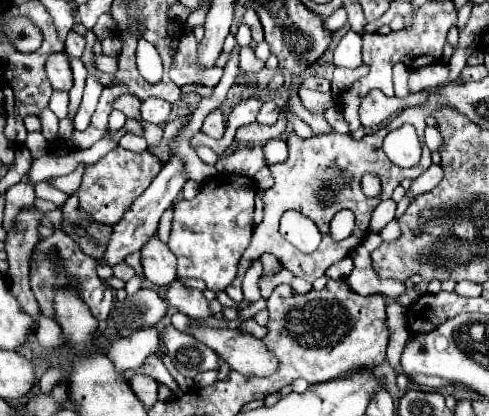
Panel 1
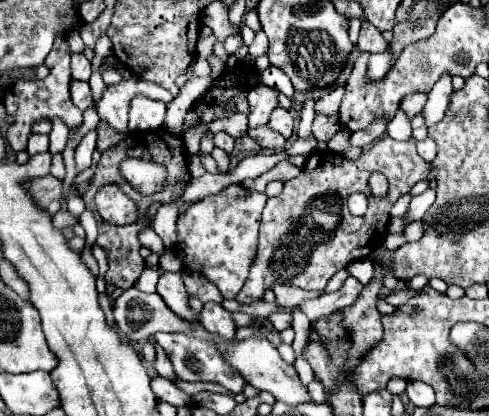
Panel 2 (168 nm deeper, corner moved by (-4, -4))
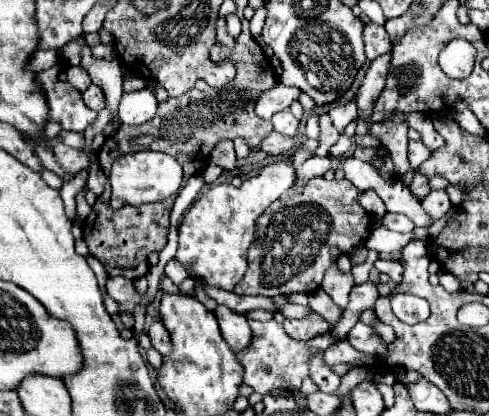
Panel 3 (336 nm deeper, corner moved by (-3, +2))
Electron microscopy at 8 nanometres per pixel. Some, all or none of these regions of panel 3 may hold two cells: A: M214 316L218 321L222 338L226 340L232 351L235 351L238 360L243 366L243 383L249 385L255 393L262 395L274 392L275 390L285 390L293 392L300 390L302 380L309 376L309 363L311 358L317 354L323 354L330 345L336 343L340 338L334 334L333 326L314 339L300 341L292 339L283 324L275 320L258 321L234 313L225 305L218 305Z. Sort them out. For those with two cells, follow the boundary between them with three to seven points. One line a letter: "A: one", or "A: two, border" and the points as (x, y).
A: two, border (249, 318), (247, 324), (251, 329), (250, 343), (245, 349), (236, 353)

